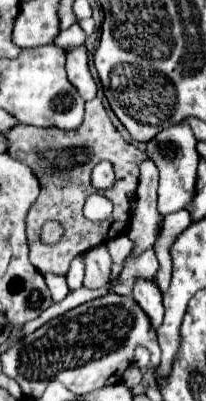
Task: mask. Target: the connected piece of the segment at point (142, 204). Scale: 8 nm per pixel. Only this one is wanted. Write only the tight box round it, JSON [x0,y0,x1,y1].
[129,160,163,254]

